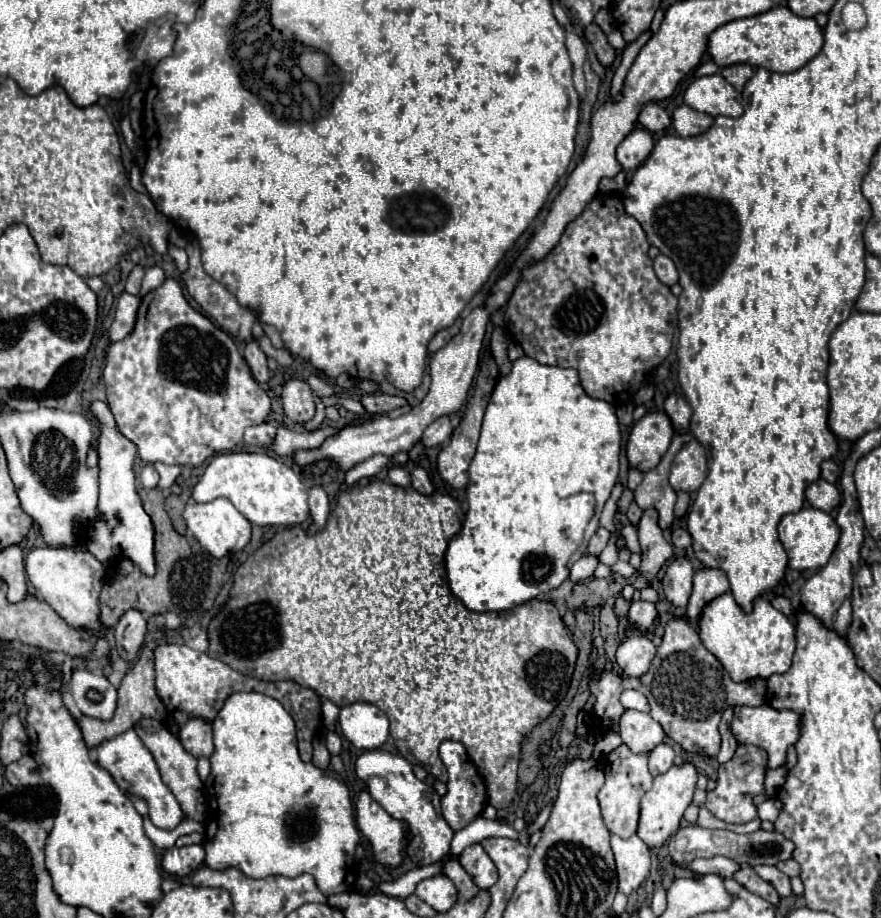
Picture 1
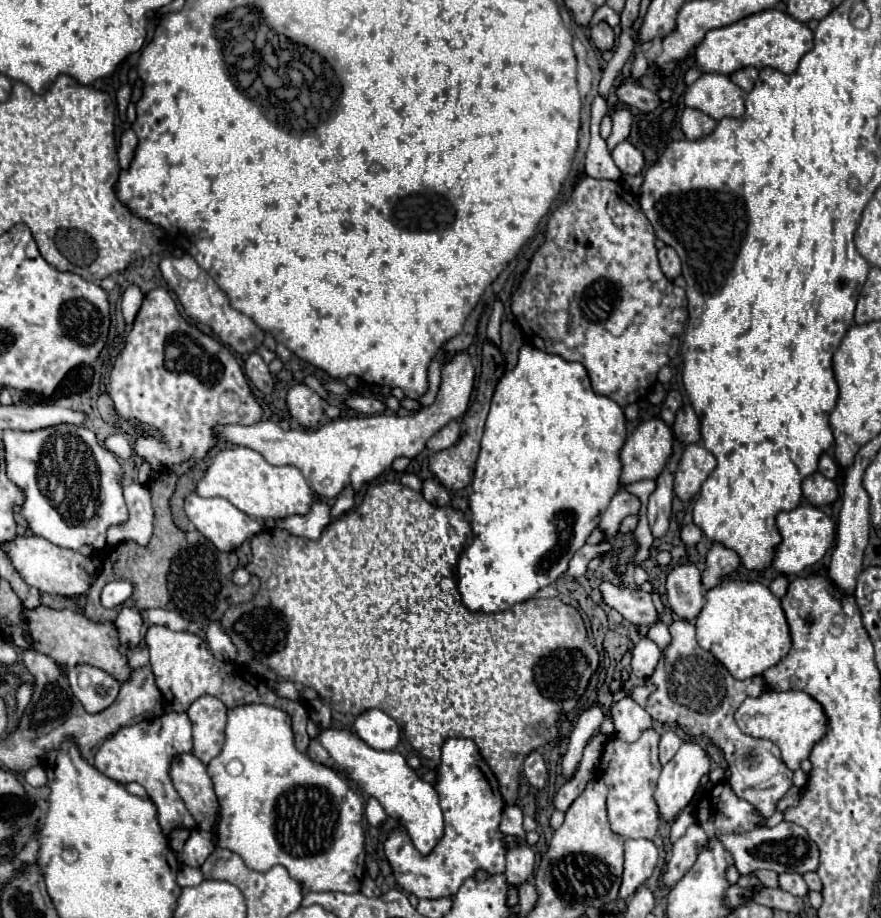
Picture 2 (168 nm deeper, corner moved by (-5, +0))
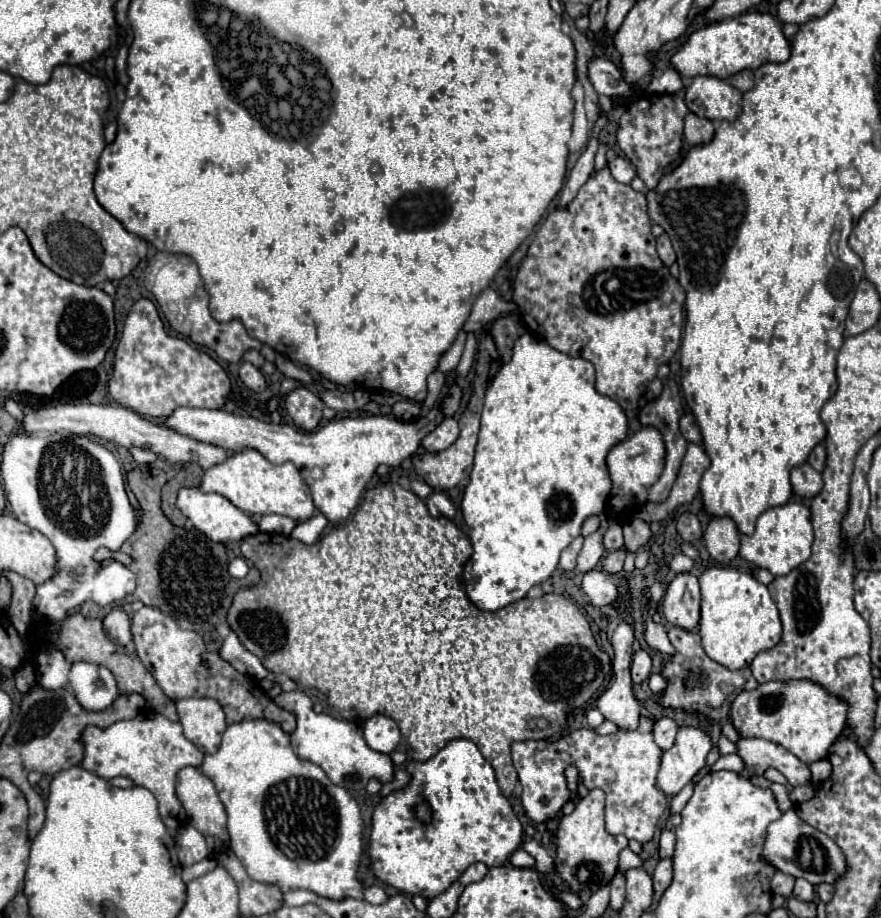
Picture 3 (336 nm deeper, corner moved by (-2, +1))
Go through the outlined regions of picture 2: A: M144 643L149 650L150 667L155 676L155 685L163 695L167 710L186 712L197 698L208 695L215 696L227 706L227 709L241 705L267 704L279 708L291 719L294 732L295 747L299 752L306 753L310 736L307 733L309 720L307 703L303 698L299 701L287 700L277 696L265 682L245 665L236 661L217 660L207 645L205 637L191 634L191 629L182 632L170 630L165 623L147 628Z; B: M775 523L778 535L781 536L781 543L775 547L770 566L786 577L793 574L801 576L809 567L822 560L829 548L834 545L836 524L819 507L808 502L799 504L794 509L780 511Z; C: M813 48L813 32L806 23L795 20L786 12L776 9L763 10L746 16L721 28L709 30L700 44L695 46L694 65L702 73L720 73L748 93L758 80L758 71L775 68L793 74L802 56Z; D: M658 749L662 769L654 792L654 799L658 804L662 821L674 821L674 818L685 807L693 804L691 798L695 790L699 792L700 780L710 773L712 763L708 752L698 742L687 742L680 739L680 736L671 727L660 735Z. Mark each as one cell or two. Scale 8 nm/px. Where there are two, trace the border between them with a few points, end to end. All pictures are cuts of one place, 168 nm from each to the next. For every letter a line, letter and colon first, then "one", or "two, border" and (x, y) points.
A: one
B: one
C: two, border (757, 71), (754, 67), (742, 66), (728, 75)
D: two, border (683, 740), (674, 754), (662, 765)

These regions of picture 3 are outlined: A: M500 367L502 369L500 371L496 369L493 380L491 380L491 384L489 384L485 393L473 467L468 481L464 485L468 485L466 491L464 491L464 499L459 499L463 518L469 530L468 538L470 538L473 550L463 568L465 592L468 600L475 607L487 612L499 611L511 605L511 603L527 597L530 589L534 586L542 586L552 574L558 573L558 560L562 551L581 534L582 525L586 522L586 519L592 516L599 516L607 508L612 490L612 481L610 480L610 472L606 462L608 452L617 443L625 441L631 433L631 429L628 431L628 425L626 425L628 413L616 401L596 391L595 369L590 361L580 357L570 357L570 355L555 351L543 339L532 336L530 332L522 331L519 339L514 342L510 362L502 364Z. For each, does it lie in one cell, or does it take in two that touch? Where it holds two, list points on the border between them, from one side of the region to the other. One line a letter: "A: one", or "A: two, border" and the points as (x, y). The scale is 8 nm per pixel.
A: one

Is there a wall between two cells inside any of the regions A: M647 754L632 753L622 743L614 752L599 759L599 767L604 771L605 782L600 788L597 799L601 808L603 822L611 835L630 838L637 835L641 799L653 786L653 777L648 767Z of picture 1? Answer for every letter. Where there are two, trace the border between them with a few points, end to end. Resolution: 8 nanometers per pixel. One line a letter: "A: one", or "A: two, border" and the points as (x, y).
A: one

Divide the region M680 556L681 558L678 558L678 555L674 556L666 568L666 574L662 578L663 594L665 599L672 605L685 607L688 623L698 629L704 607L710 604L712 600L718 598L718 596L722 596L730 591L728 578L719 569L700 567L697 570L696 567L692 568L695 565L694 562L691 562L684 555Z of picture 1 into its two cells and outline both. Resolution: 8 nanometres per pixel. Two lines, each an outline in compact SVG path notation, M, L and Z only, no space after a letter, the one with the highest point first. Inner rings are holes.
M684 555L674 556L662 578L663 594L672 605L686 607L693 589L693 579L697 568Z
M698 568L693 579L691 596L685 607L688 623L698 629L704 607L729 591L728 578L722 570Z

